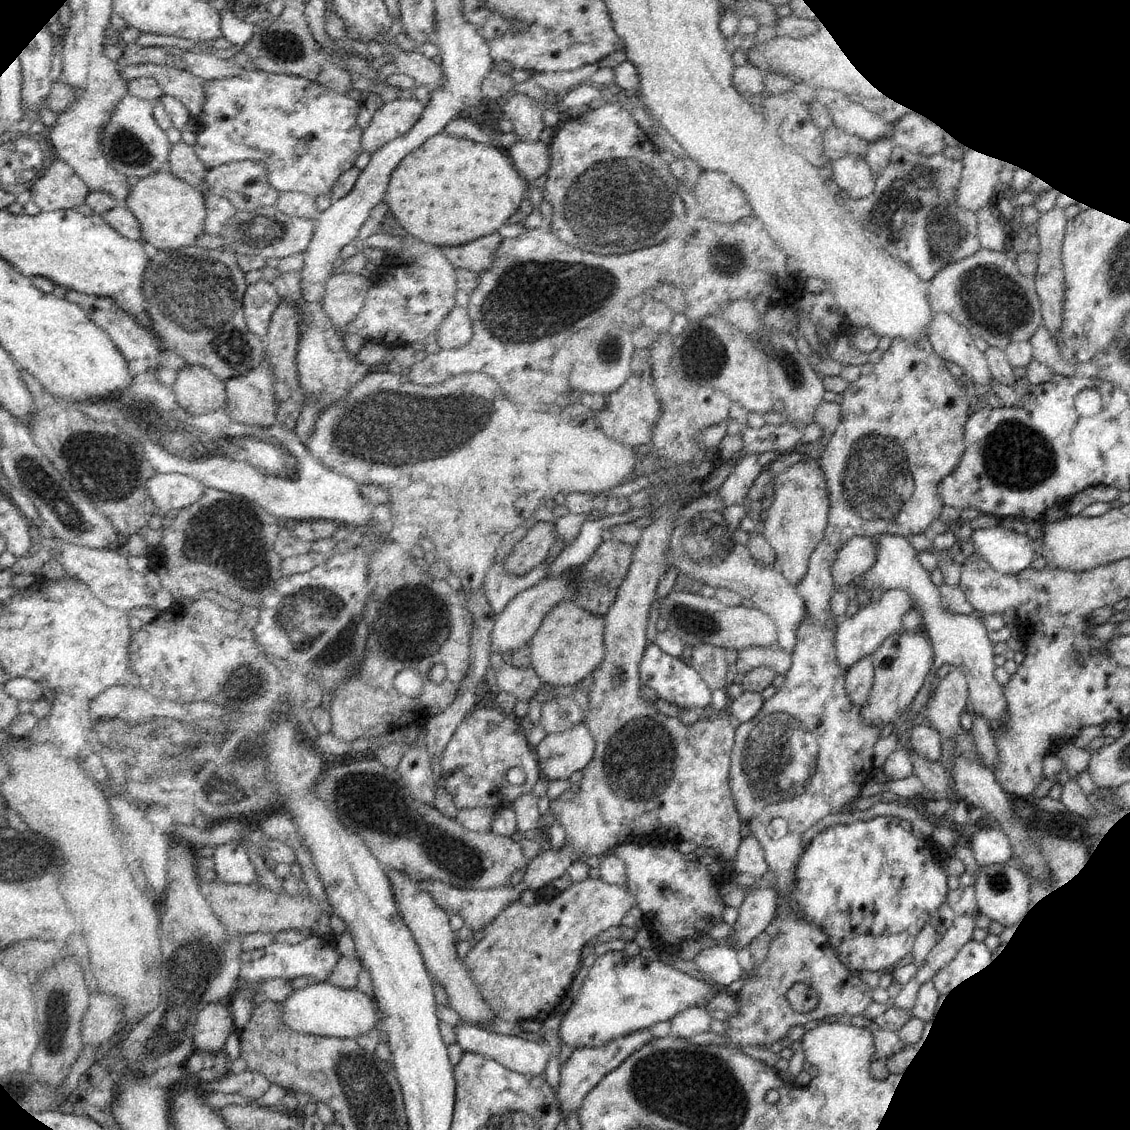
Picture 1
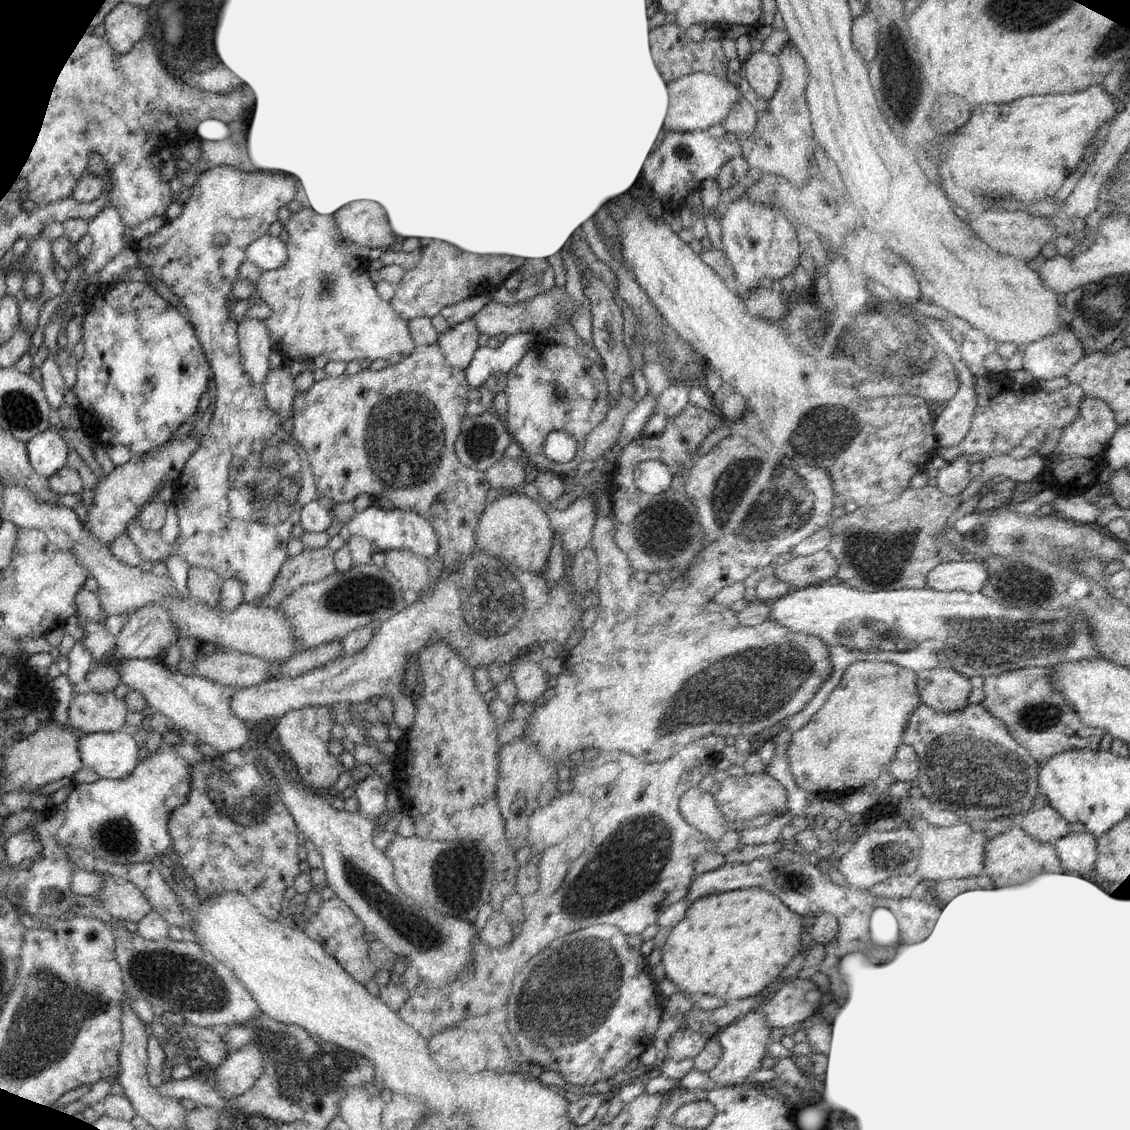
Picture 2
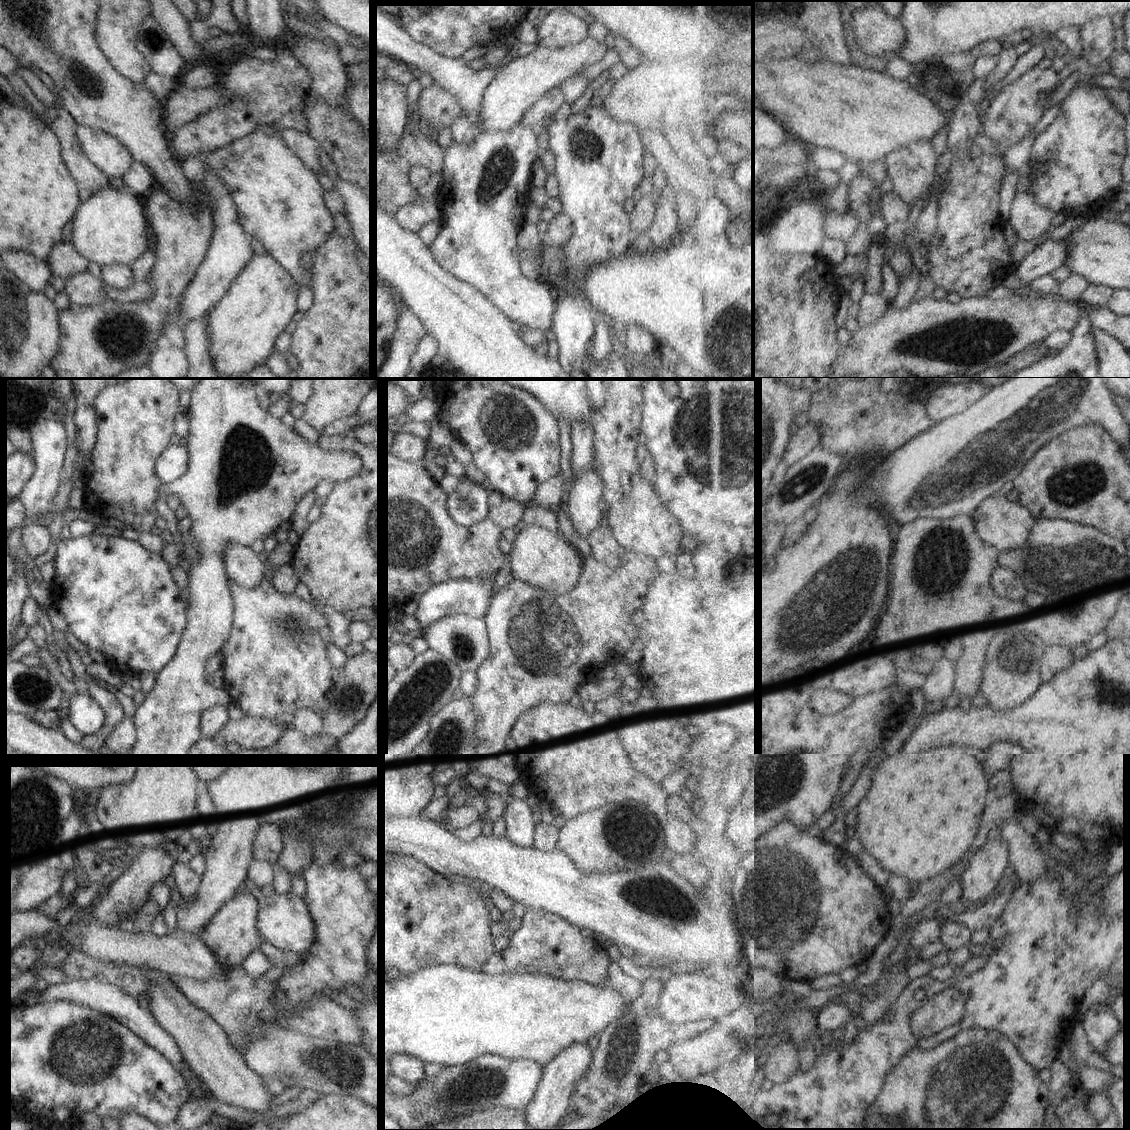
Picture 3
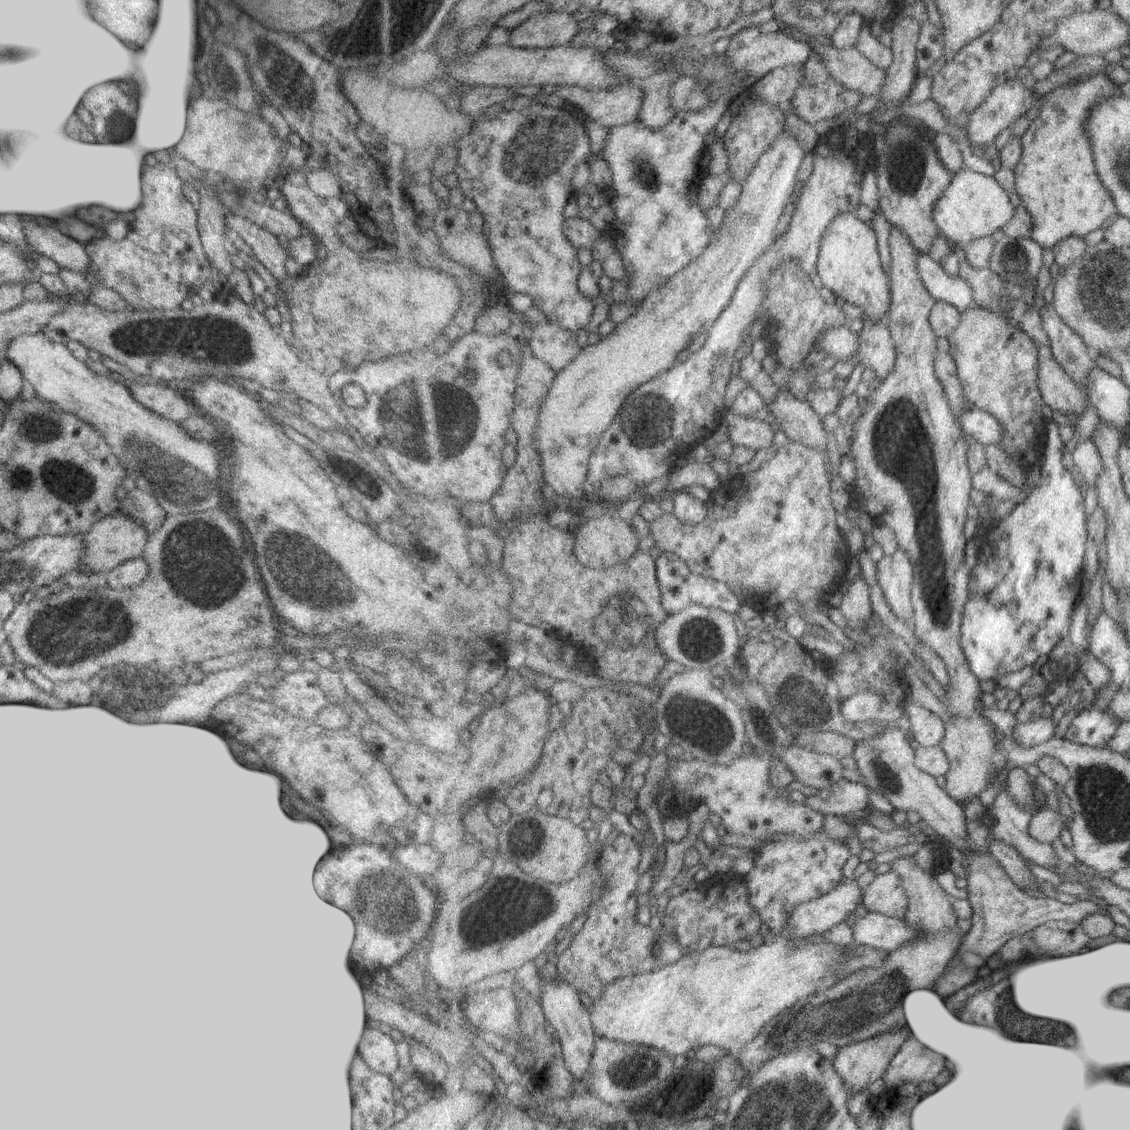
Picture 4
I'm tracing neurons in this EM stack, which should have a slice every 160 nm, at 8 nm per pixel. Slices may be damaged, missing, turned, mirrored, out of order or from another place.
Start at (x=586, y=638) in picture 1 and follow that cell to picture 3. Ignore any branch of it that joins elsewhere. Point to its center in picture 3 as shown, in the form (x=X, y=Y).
(x=541, y=558)

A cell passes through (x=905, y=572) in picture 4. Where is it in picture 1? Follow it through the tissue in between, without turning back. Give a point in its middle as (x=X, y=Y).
(x=759, y=910)

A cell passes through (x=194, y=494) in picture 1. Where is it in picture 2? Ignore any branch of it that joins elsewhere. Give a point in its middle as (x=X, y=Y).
(x=970, y=577)

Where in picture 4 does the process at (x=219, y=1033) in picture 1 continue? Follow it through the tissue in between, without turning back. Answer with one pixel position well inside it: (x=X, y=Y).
(x=551, y=30)

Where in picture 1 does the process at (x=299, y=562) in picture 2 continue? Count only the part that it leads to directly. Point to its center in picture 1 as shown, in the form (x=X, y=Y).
(x=780, y=660)

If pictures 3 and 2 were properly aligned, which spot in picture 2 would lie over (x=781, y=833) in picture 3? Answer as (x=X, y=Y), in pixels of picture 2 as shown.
(x=607, y=930)

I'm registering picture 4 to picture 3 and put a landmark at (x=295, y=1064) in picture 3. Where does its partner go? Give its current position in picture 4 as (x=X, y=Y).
(x=830, y=1026)

